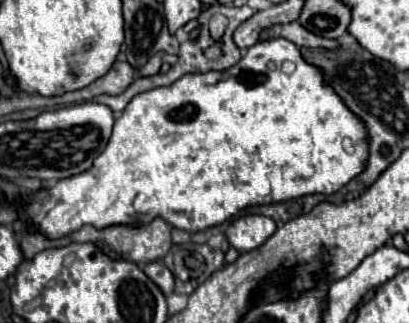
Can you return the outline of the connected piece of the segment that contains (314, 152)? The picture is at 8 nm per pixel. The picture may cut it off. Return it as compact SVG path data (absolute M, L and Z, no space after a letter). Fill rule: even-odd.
M272 38L272 40L256 42L252 48L248 48L244 52L242 60L228 70L208 72L208 74L186 74L184 78L176 80L170 86L160 86L160 88L154 88L154 90L134 96L128 102L128 106L124 108L122 116L114 122L114 130L112 130L112 136L106 144L106 150L94 160L94 164L76 176L62 178L54 186L40 188L38 192L26 196L22 220L26 220L26 222L30 220L30 224L34 226L34 228L28 228L30 232L40 232L50 240L68 236L86 224L102 230L102 228L118 226L118 224L144 226L144 224L150 224L154 218L162 218L168 224L172 224L180 230L186 230L186 232L200 232L200 230L206 230L206 228L226 222L228 218L238 214L238 210L244 210L248 206L274 204L274 202L282 202L282 200L290 200L290 198L300 198L306 194L332 194L364 170L366 158L368 158L368 134L364 134L364 122L360 122L360 118L356 118L344 106L344 102L340 102L340 98L336 98L336 94L332 94L332 90L328 90L328 86L324 86L324 82L320 78L320 70L316 70L314 66L308 66L304 62L300 50L290 40ZM286 62L292 64L290 72L284 68Z

